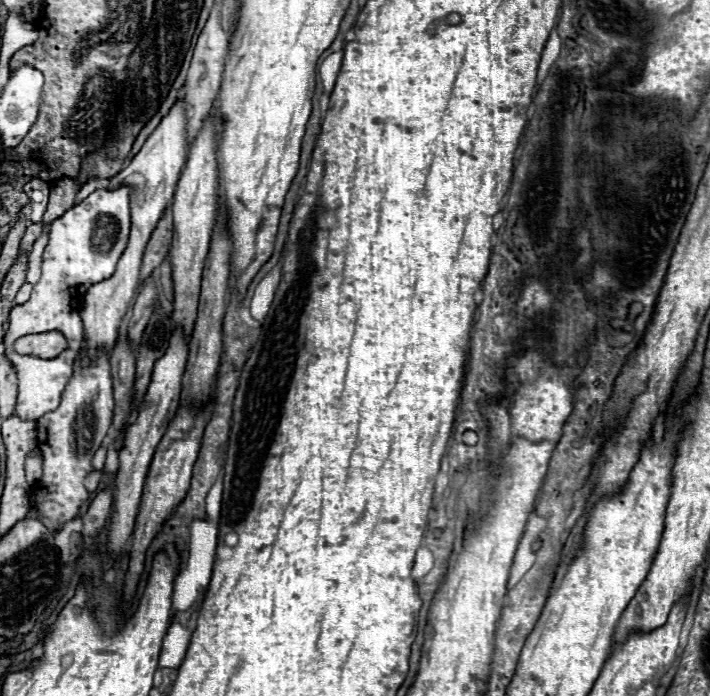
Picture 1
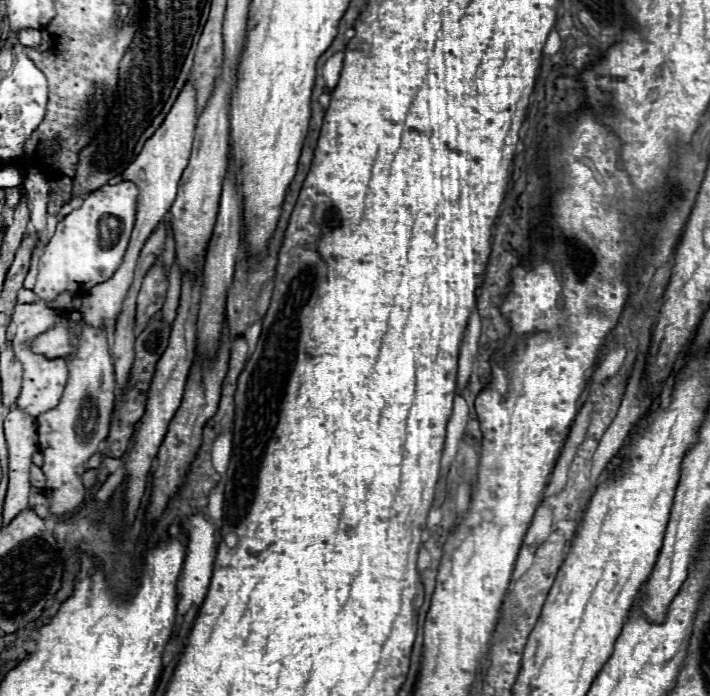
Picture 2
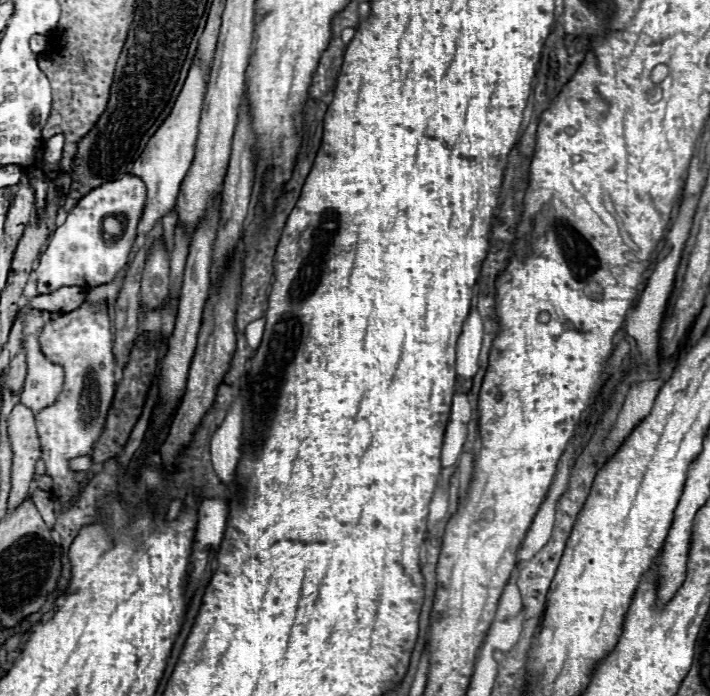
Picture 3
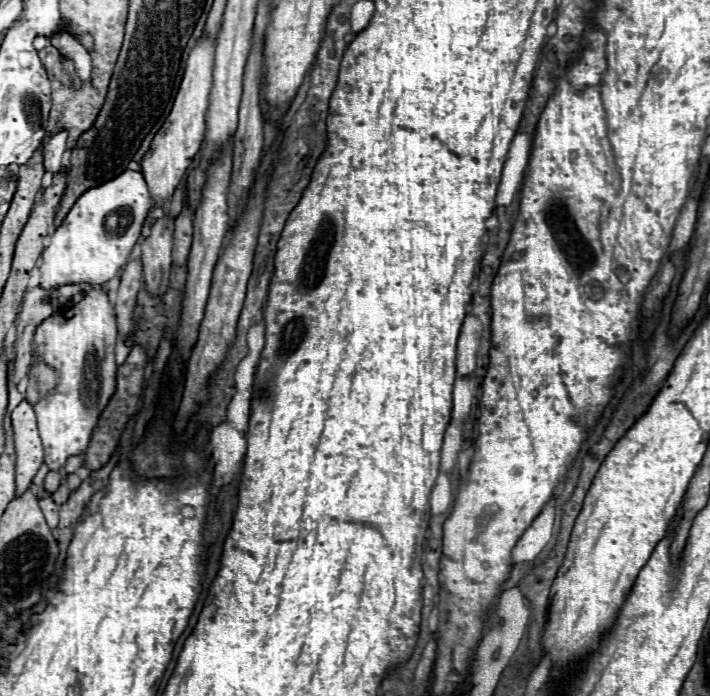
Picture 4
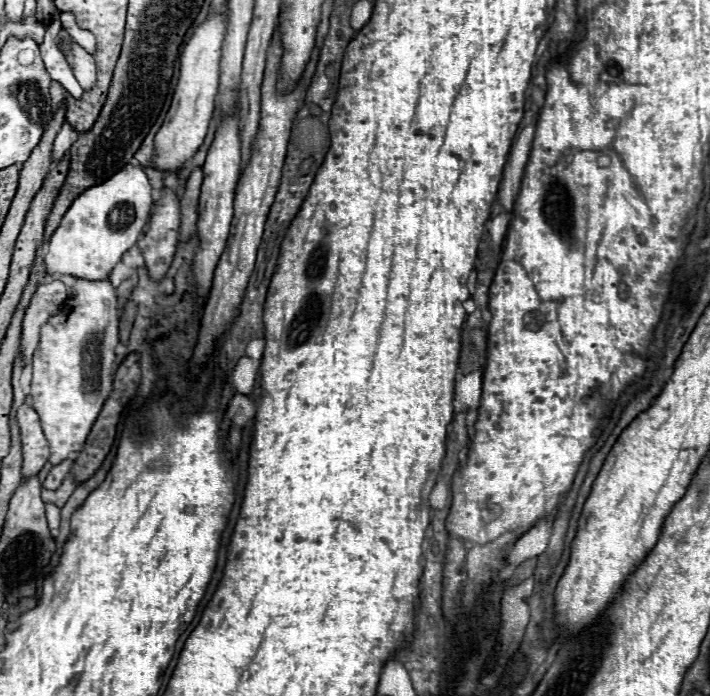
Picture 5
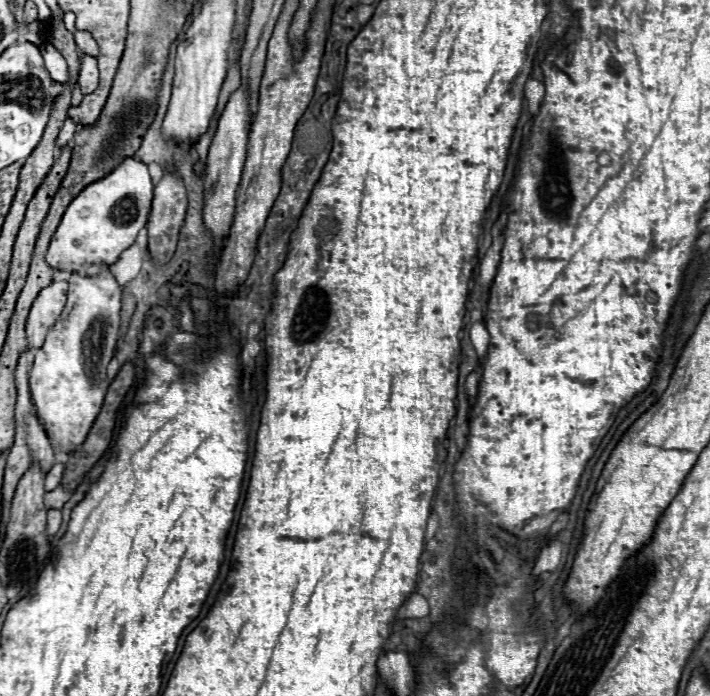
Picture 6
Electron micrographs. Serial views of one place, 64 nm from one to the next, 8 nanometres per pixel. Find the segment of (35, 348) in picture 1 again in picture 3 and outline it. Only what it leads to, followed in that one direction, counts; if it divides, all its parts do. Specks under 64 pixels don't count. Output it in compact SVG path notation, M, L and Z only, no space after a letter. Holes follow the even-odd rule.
M82 302L82 306L72 312L56 314L42 328L38 342L42 354L52 364L60 364L64 368L62 392L54 404L36 414L36 426L42 444L42 460L46 462L46 474L54 478L52 494L60 504L68 506L82 488L78 482L74 482L74 472L68 468L68 462L72 458L90 454L104 428L106 412L116 392L116 362L112 354L114 334L106 304Z

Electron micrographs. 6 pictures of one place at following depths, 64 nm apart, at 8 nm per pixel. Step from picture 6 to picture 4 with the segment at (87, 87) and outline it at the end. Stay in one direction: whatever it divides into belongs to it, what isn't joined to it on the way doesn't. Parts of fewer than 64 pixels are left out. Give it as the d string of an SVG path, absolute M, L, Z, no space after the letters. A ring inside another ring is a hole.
M60 32L56 34L56 38L52 38L52 44L60 50L62 56L66 56L68 60L74 62L74 68L76 68L76 74L82 82L90 80L92 76L92 60L90 60L90 54L88 50L68 32Z

